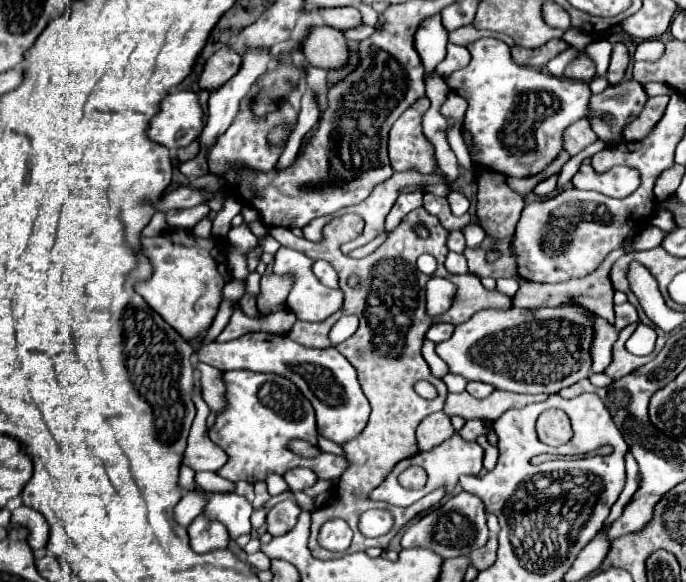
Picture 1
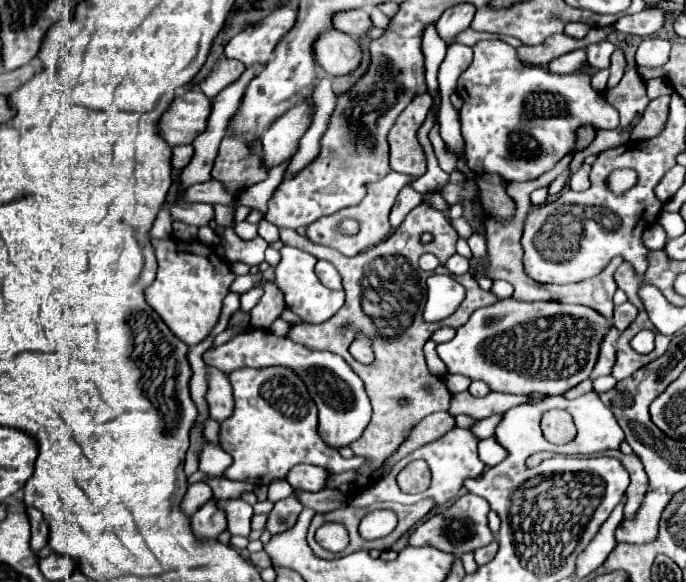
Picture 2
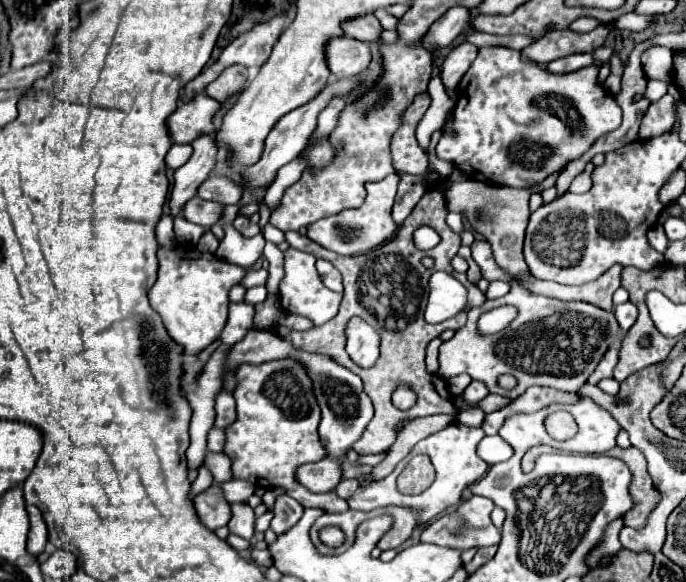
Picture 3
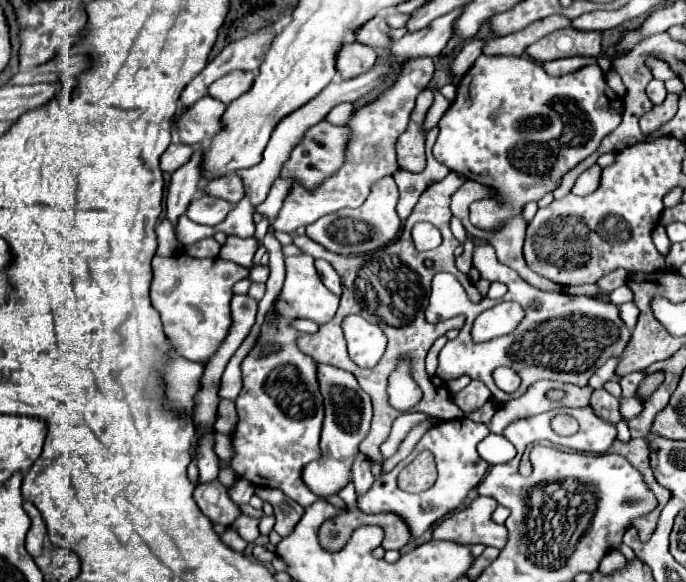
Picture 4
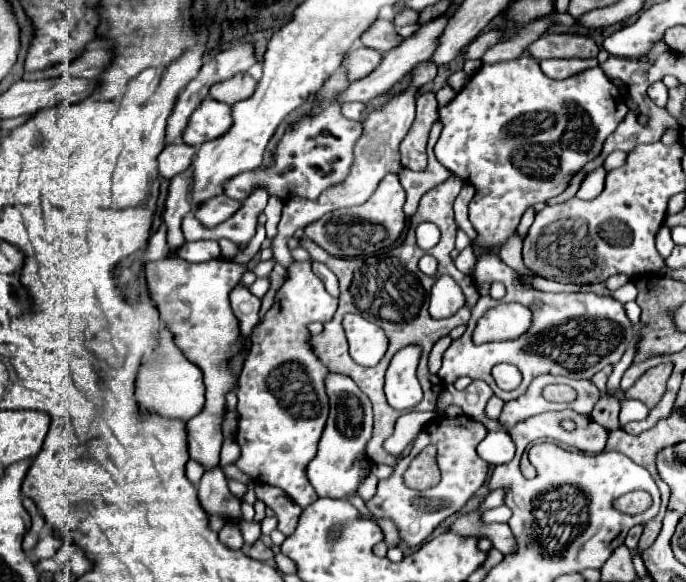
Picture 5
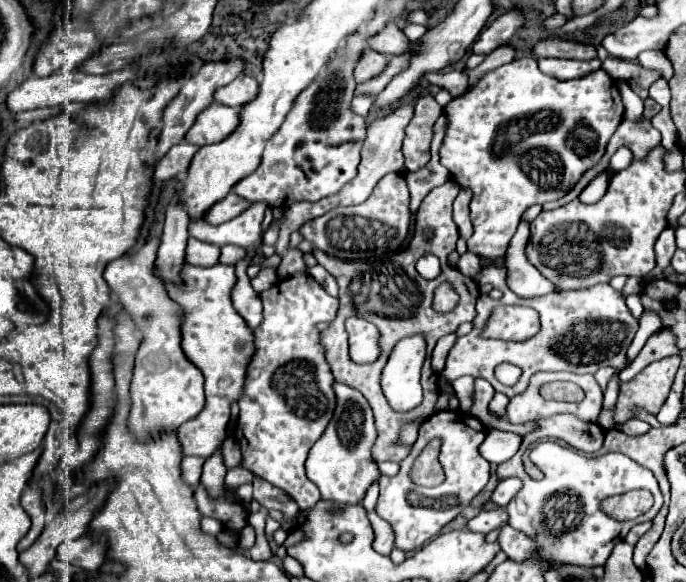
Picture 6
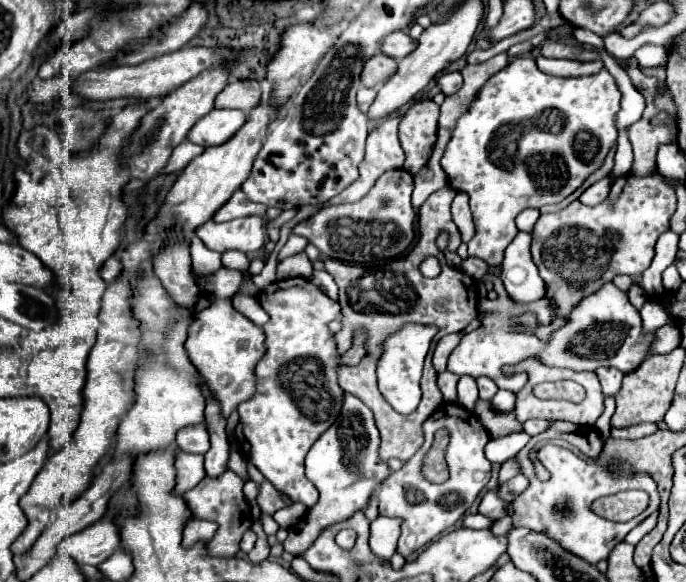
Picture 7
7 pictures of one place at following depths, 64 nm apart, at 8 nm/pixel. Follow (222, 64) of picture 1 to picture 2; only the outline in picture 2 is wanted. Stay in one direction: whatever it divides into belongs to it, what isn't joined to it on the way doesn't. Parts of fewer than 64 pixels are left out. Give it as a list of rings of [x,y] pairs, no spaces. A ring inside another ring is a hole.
[[[220,60],[218,66],[210,72],[210,76],[200,82],[200,90],[208,98],[216,98],[226,86],[236,82],[244,74],[244,70],[246,66],[240,64],[238,60]]]

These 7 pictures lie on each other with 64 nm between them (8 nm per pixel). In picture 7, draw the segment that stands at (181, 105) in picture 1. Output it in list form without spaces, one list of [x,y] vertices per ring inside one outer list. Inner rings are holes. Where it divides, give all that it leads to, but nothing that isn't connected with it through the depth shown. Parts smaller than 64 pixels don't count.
[[[212,110],[192,132],[188,134],[188,140],[200,146],[220,146],[226,140],[230,140],[240,126],[246,122],[246,114],[240,110]]]

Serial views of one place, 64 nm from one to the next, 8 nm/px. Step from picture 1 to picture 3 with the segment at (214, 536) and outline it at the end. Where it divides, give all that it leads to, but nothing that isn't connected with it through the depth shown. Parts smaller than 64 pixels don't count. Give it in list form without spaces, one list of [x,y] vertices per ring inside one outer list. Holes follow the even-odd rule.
[[[212,482],[212,486],[208,490],[196,494],[194,496],[194,506],[196,506],[196,512],[202,520],[202,524],[208,526],[210,530],[226,526],[228,520],[232,518],[230,504],[226,502],[218,482]]]

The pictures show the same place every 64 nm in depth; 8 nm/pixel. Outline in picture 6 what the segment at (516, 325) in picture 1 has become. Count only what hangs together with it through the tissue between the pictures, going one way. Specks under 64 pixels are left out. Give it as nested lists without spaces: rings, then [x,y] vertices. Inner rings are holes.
[[[504,264],[484,266],[474,279],[481,285],[489,283],[492,286],[504,286],[504,296],[499,300],[492,299],[486,294],[479,296],[478,316],[474,318],[472,332],[456,340],[454,348],[448,354],[446,368],[442,370],[442,376],[446,376],[450,382],[454,382],[464,374],[470,374],[474,378],[486,378],[496,388],[496,392],[504,392],[506,396],[512,398],[524,392],[530,376],[538,370],[566,370],[574,374],[594,374],[598,368],[604,366],[612,366],[618,370],[626,368],[628,364],[626,350],[638,330],[638,320],[632,316],[630,308],[626,306],[624,296],[618,290],[614,290],[610,284],[598,284],[596,288],[588,288],[582,292],[562,292],[562,294],[552,292],[536,300],[520,300],[518,296],[512,296],[512,292],[508,292],[508,286],[504,284]],[[508,304],[530,306],[538,310],[542,330],[534,338],[528,338],[524,342],[482,338],[480,332],[484,330],[494,308]],[[502,362],[510,362],[522,368],[522,376],[514,386],[504,386],[496,380],[494,368]]]

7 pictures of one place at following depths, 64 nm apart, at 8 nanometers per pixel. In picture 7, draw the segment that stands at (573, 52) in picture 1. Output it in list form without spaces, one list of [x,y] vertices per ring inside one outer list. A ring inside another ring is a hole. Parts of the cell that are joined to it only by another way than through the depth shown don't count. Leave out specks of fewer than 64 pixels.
[[[538,56],[536,64],[544,74],[552,74],[552,76],[560,76],[560,78],[590,76],[590,74],[600,72],[600,68],[602,68],[602,60],[576,62],[576,60],[550,60],[544,56]]]

